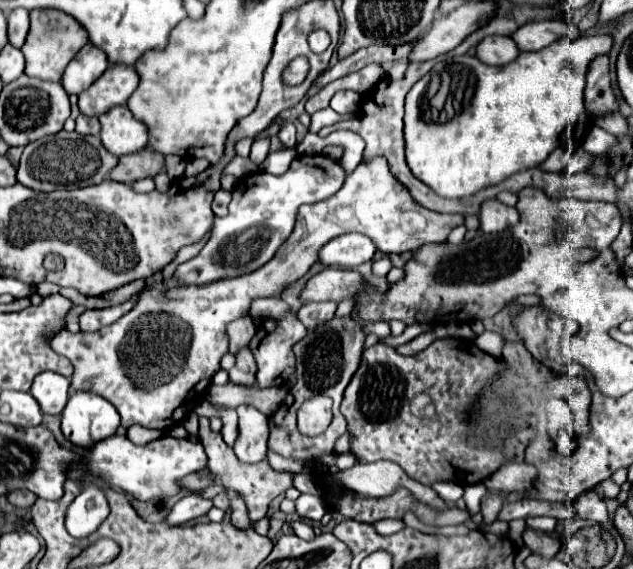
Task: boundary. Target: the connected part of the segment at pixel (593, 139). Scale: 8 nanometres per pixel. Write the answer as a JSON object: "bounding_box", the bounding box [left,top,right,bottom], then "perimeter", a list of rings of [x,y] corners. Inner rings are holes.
{"bounding_box":[583,127,617,155],"perimeter":[[[591,127],[591,131],[587,133],[587,139],[583,143],[583,149],[593,155],[603,155],[603,153],[609,153],[609,149],[615,145],[617,145],[615,135],[607,133],[601,127]]]}

